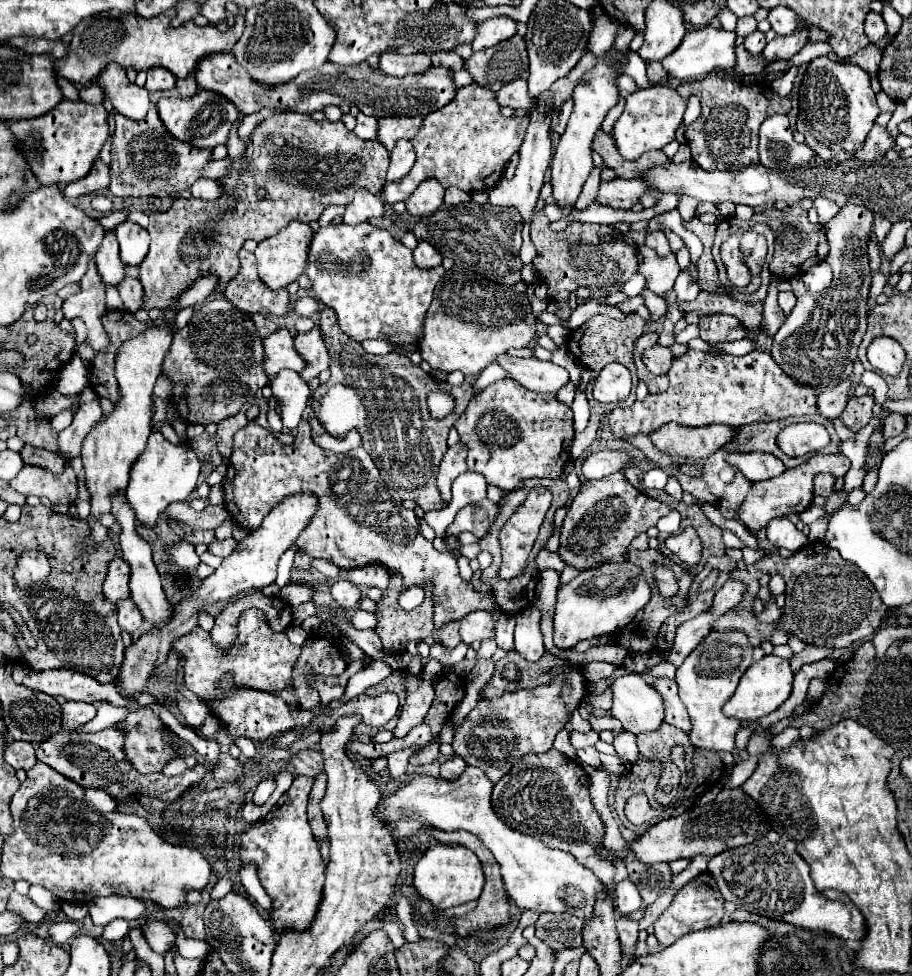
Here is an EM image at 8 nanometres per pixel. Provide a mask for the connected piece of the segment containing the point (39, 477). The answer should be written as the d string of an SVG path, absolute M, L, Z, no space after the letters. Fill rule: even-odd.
M25 466L17 478L11 480L11 488L23 496L47 498L53 504L71 504L77 496L77 476L71 466L59 476L45 468Z

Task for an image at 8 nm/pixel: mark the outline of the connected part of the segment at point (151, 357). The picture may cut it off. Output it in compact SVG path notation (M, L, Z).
M151 324L141 336L127 340L115 358L115 376L121 390L121 400L115 404L111 416L105 422L97 424L83 442L83 468L85 468L85 484L91 494L91 512L87 516L89 536L85 538L83 552L95 550L105 538L109 538L109 528L105 528L99 518L111 512L111 496L115 492L125 492L129 482L129 468L137 460L137 456L145 450L147 438L151 434L151 394L157 376L161 374L161 364L165 354L169 352L173 340L173 332L167 324L157 328Z

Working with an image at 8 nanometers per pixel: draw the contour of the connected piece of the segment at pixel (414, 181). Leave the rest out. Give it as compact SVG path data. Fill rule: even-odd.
M479 84L461 86L453 102L423 118L417 136L411 140L417 152L417 162L405 178L385 184L381 194L383 200L387 204L407 200L417 184L427 178L437 178L443 188L457 186L465 192L481 192L493 188L503 178L503 170L509 158L519 152L527 124L529 118L503 118L493 90Z

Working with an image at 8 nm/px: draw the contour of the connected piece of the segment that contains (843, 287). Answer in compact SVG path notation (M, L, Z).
M843 206L839 214L825 226L825 234L829 240L829 264L833 268L833 282L831 286L821 292L821 294L807 294L805 288L801 286L799 278L789 280L793 294L797 296L797 306L793 312L785 318L783 326L773 338L773 348L771 356L773 360L795 380L811 384L817 388L819 384L833 384L843 378L849 378L853 372L853 362L857 358L857 348L861 344L861 338L867 330L867 296L869 296L869 286L871 286L871 268L869 268L869 254L867 254L867 242L869 242L869 232L873 224L873 212L861 206Z

